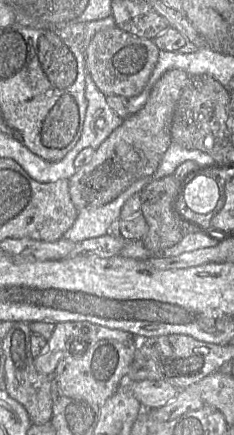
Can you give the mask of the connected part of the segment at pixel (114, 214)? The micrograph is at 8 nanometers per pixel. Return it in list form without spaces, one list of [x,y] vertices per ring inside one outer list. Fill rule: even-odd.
[[[153,175],[141,178],[112,202],[100,207],[79,209],[74,224],[62,238],[78,243],[114,231],[125,202],[134,194],[140,193],[152,181]]]

